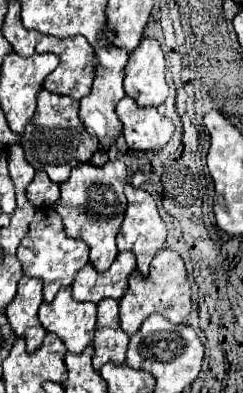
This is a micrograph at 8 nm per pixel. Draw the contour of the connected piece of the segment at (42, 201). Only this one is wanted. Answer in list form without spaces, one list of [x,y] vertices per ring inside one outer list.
[[[36,171],[36,177],[32,179],[32,183],[26,189],[26,199],[34,207],[50,207],[60,199],[60,187],[56,183],[52,183],[44,175],[44,171]]]

